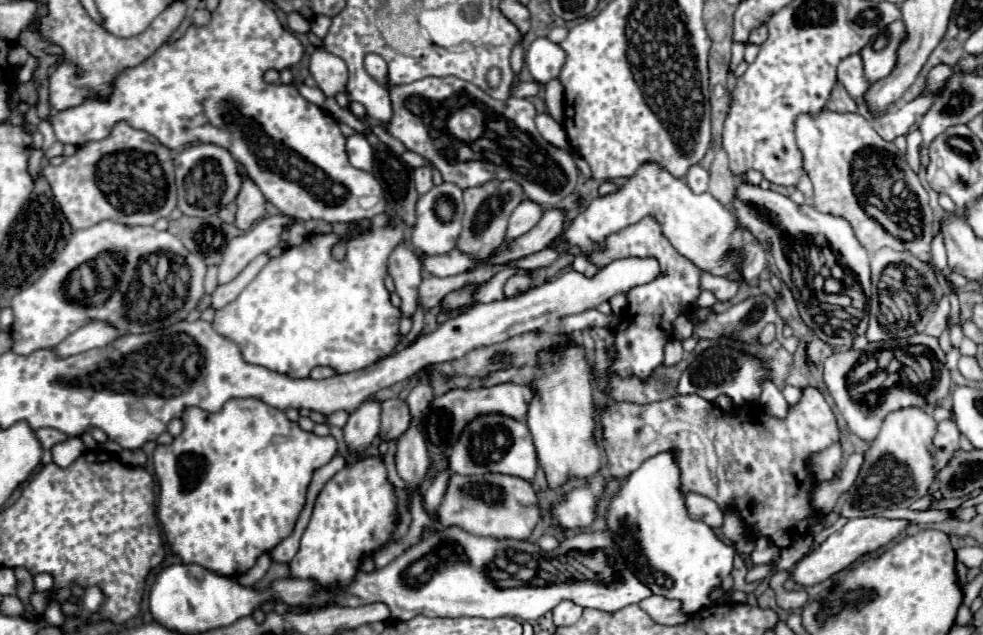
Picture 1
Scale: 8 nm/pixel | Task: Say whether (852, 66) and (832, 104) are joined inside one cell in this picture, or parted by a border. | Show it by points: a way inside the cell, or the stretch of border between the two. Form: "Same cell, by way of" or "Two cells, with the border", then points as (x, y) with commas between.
Two cells, with the border (837, 81), (844, 84), (848, 94), (857, 102), (859, 107)

